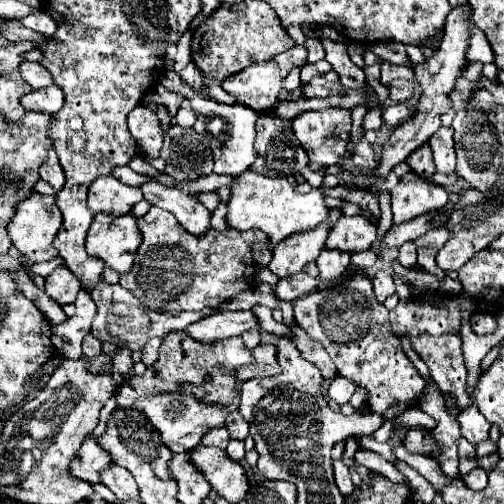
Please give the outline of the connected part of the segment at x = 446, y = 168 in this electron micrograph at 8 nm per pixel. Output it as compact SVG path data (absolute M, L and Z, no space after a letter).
M440 127L436 135L430 139L430 147L434 151L434 163L438 173L454 173L456 171L456 153L452 141L452 127Z

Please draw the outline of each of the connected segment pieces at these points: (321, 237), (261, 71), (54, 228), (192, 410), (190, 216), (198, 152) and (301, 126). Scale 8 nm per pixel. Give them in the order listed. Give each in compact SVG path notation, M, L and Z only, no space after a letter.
M334 209L330 219L326 223L322 223L320 227L306 231L306 233L290 235L282 243L278 243L274 247L274 257L268 265L268 269L272 273L276 273L278 277L288 277L288 275L302 271L304 265L314 261L316 255L320 255L320 251L324 249L326 235L328 235L330 227L338 221L338 215L342 215L342 211Z
M274 61L254 63L236 75L228 75L228 79L222 81L222 89L254 111L264 111L274 107L276 95L282 89L290 91L300 87L300 73L301 68L296 67L284 79Z
M32 191L32 195L28 199L20 201L20 205L16 207L12 221L8 223L8 235L14 243L14 247L22 255L26 255L32 263L38 263L38 261L50 261L52 257L56 257L56 249L52 247L52 243L54 243L54 237L58 235L60 227L62 227L62 215L60 215L60 209L56 207L54 197Z
M186 391L184 393L162 393L162 395L154 395L154 397L140 397L136 401L136 409L144 411L144 415L148 415L148 421L156 427L156 431L160 431L164 445L172 453L186 453L186 451L192 451L200 443L202 435L210 427L224 425L228 411L238 409L238 399L234 399L228 407L222 407L222 405L204 405Z
M156 181L140 185L144 199L150 205L162 207L178 219L178 223L194 235L202 235L210 227L210 211L194 197L180 193L178 189L168 189Z
M172 125L164 135L160 157L166 161L164 173L178 183L208 177L214 169L214 155L208 139L194 129L182 129L178 125Z
M346 109L306 111L306 113L298 115L292 121L292 131L294 131L296 139L300 141L300 145L306 149L306 153L310 157L310 165L308 167L312 171L318 171L322 165L334 165L334 163L338 163L338 155L332 157L332 147L336 143L340 143L340 157L342 157L346 153L344 147L350 141L350 129L352 129L352 119L350 119L350 111L346 111Z

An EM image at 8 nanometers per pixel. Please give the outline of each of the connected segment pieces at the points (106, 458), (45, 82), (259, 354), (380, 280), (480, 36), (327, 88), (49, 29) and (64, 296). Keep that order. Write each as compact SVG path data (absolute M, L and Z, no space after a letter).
M92 437L92 439L84 439L78 455L72 457L72 463L68 469L72 471L72 475L76 475L88 483L100 483L98 473L102 469L106 469L108 463L110 463L110 455Z
M24 61L20 65L20 73L34 89L42 89L42 87L52 85L52 75L48 75L48 69L44 69L40 63Z
M258 345L256 349L252 349L252 355L256 357L256 363L250 363L246 367L240 367L240 371L236 371L236 377L240 377L240 381L252 377L274 377L280 373L274 345Z
M376 273L372 277L372 283L374 283L374 294L380 303L384 303L389 296L396 292L392 275L388 275L388 273Z
M472 27L472 39L470 39L470 49L466 53L468 61L482 61L482 63L494 63L494 53L488 45L488 39L484 33L476 27Z
M316 77L316 79L312 79L312 83L306 83L300 89L308 97L328 97L336 91L342 91L344 87L340 83L328 83L324 77Z
M38 9L32 15L24 17L22 25L30 27L30 29L34 29L36 32L44 33L44 36L49 39L53 37L58 28L58 24L52 15L48 15L48 11L44 11L44 9Z
M64 265L56 267L48 277L46 277L46 285L44 285L46 293L58 301L60 305L66 303L74 303L76 293L82 289L80 281L72 275L72 271L68 271Z

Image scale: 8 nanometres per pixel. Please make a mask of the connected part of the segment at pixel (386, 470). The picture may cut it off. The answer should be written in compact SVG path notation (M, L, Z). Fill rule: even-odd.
M358 449L356 455L354 455L354 459L356 459L360 465L364 465L366 469L370 469L370 471L378 471L378 473L386 475L386 477L392 479L392 481L402 481L402 479L406 479L400 471L394 469L394 465L392 465L390 461L386 461L384 457L380 457L380 455L374 453L374 451Z

